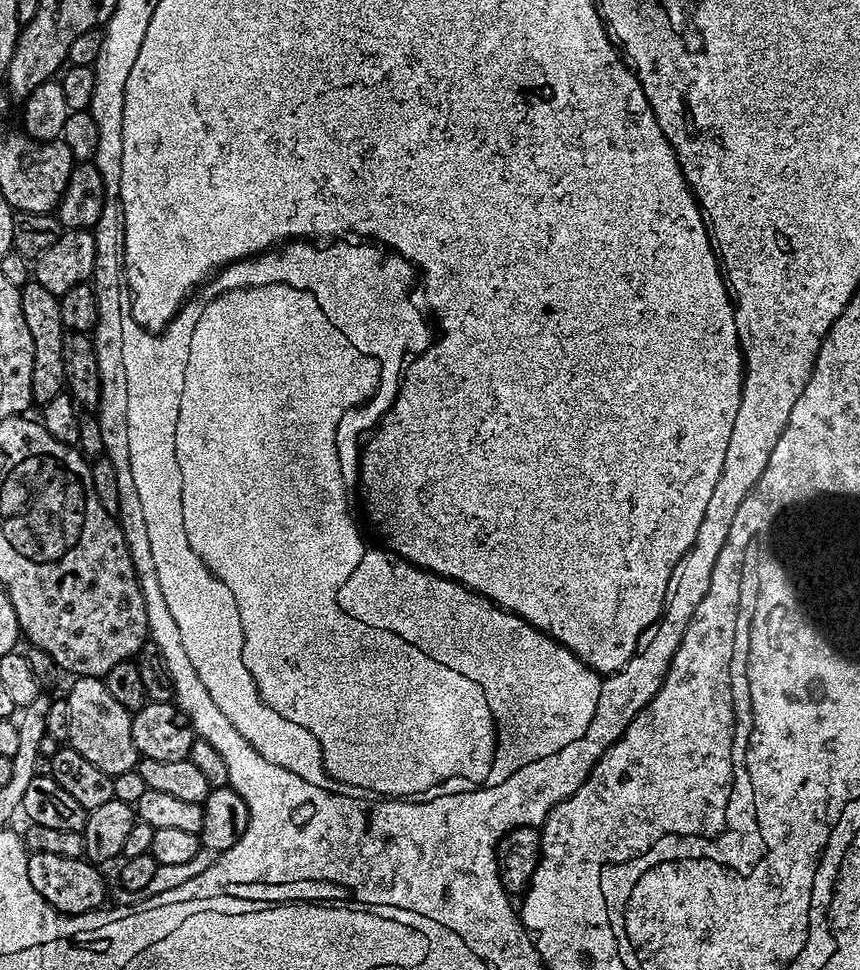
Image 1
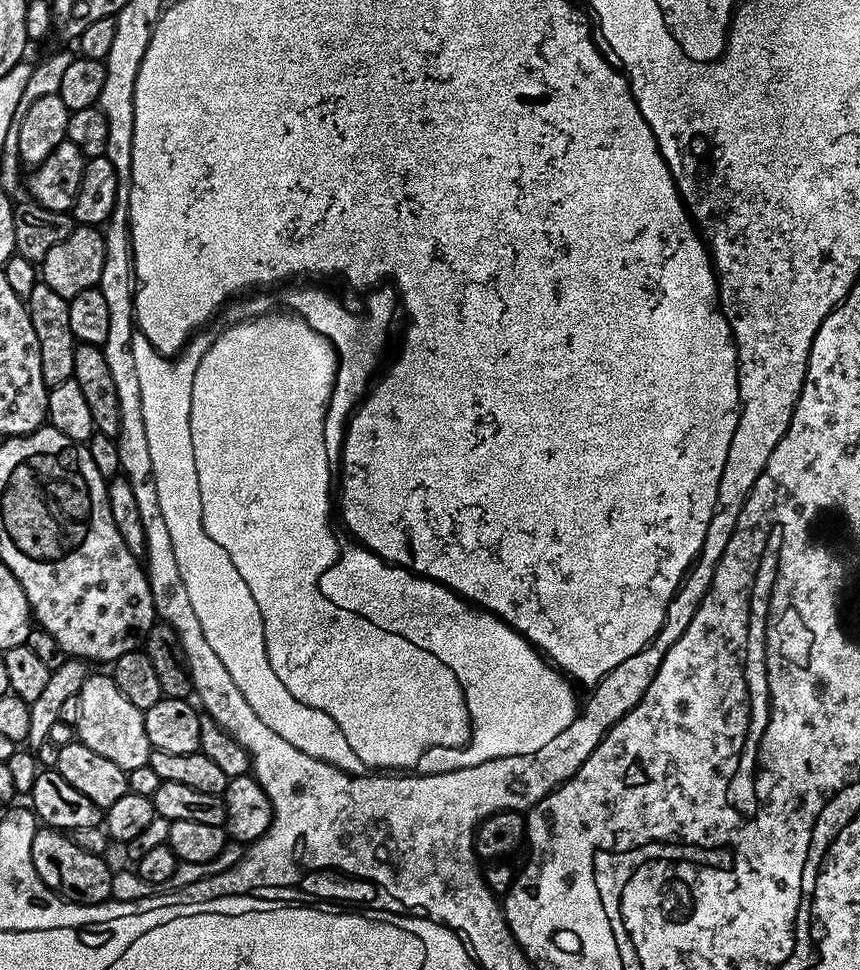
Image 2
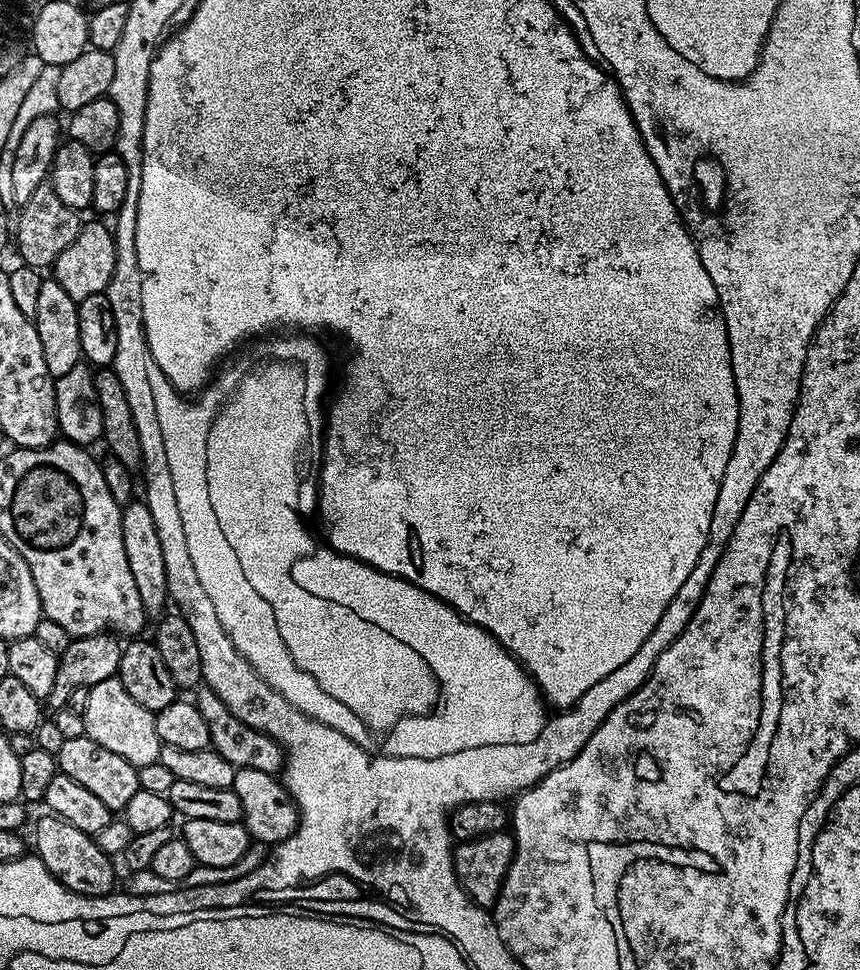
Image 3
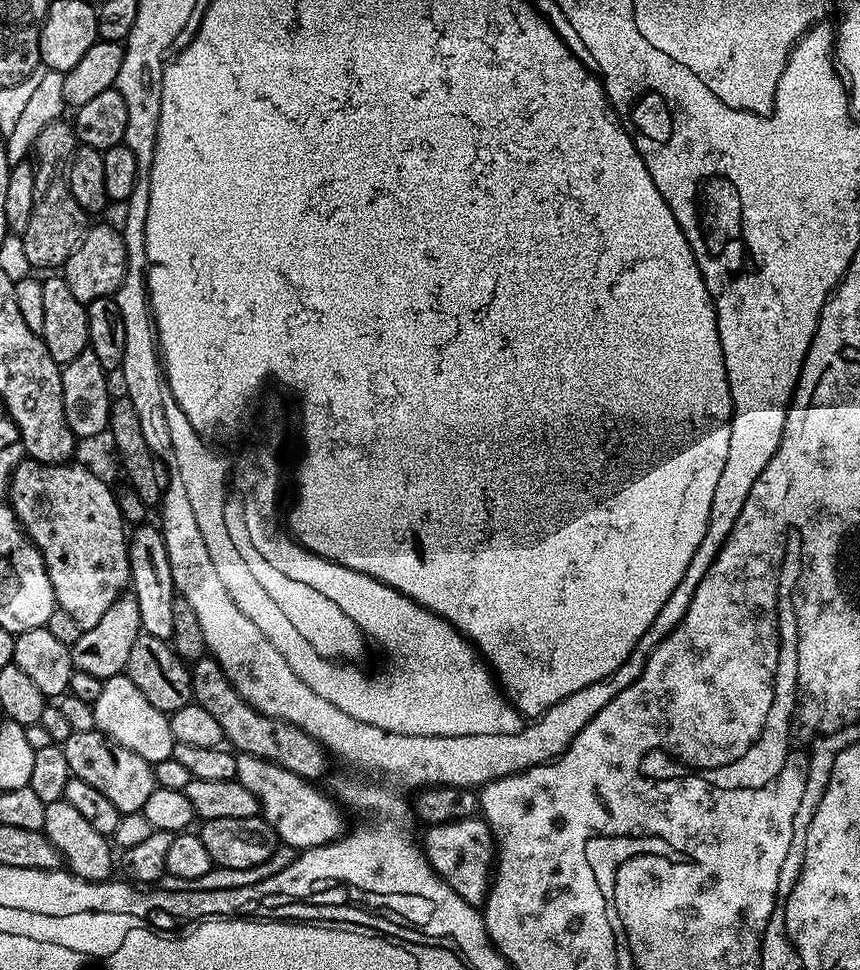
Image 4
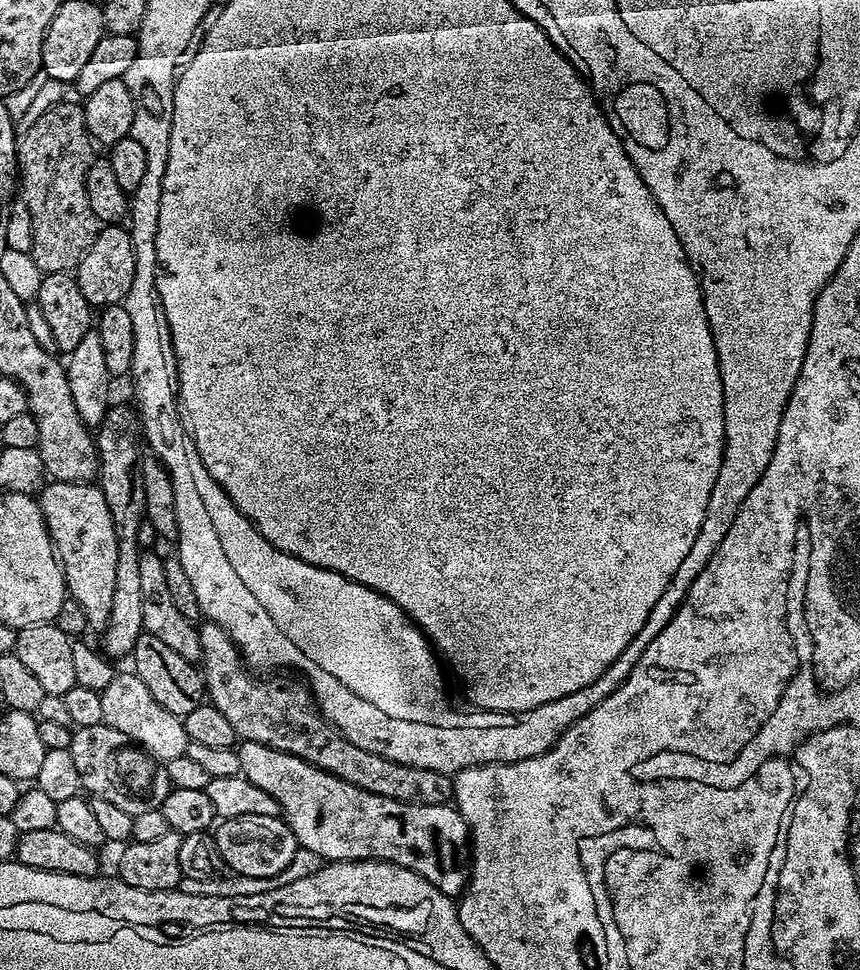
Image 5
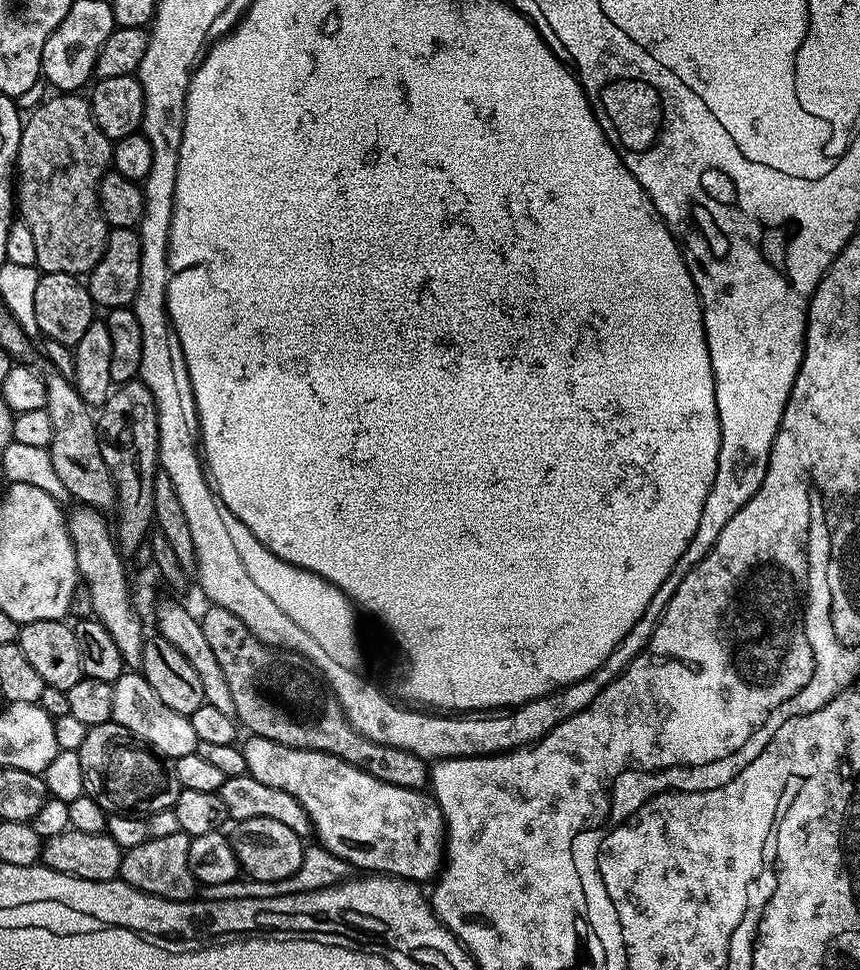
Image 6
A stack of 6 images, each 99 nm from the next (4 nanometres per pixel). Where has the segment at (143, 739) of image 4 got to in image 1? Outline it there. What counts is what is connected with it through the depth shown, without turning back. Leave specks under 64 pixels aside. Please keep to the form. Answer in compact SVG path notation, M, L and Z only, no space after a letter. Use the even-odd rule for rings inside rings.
M81 676L71 682L72 689L66 693L71 709L67 743L75 752L82 754L82 758L94 762L94 766L98 766L98 770L102 770L108 776L117 776L126 770L136 768L138 753L132 733L133 713L114 702L114 694L106 690L103 679Z

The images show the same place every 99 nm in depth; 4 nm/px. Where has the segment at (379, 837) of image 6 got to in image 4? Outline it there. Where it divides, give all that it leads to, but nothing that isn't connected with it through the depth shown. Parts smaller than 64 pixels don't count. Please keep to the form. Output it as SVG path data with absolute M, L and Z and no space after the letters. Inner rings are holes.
M245 752L237 755L235 780L258 798L260 815L276 831L276 839L283 847L303 850L329 844L345 835L345 809L323 796L313 781L298 778L298 774L290 774L290 770L282 770L282 766L266 762L266 758L254 758ZM483 818L433 824L422 836L424 857L441 878L470 906L483 909L488 900L490 877L494 872L497 842Z

